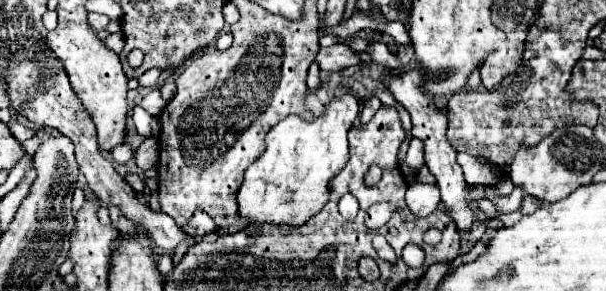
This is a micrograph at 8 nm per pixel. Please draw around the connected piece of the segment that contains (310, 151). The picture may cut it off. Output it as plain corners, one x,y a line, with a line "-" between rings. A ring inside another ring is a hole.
342,92
340,98
334,98
330,106
326,106
326,114
322,118
314,118
306,122
298,116
288,116
280,124
276,124
266,136
266,152
248,166
244,174
244,182
238,190
238,214
242,220
250,224
278,224
278,226
304,226
314,214
318,214
330,198
330,180
346,166
348,162
348,130
360,112
360,98
352,92
-
272,202
280,204
276,210

